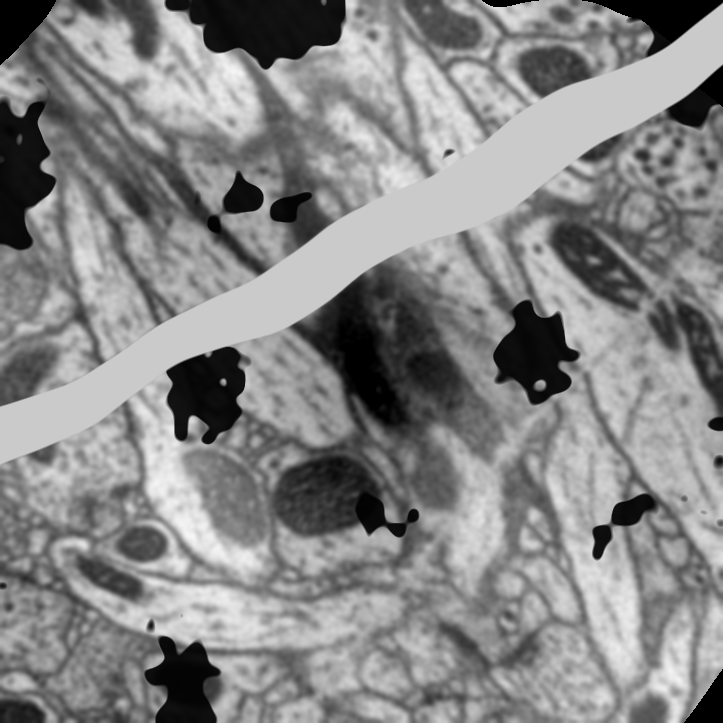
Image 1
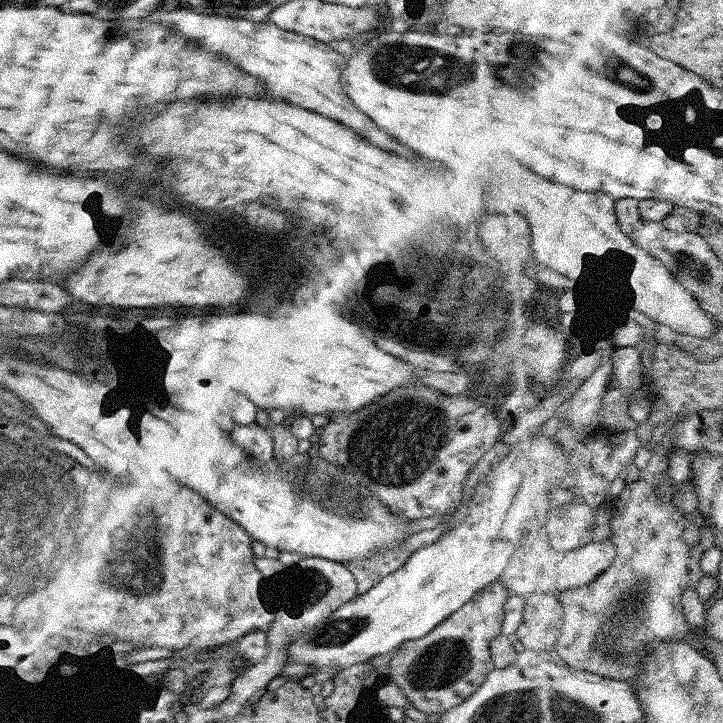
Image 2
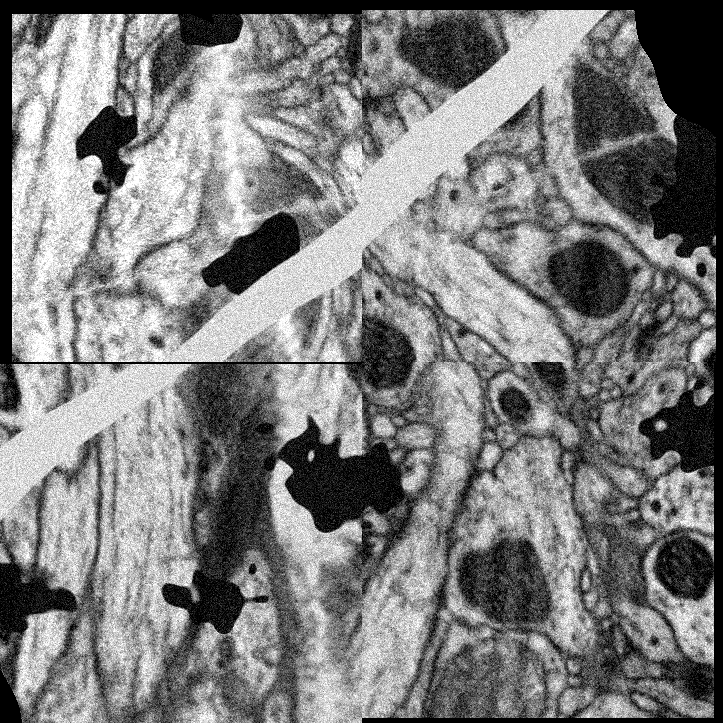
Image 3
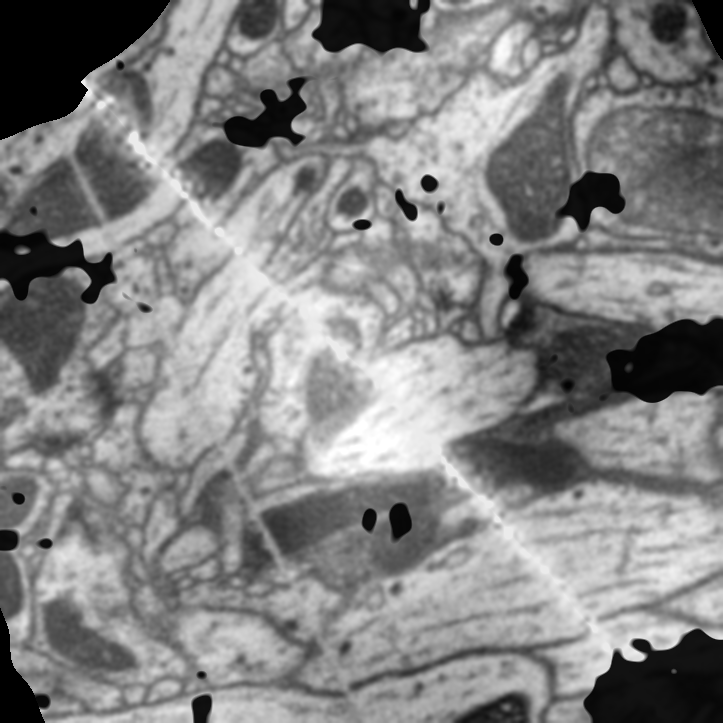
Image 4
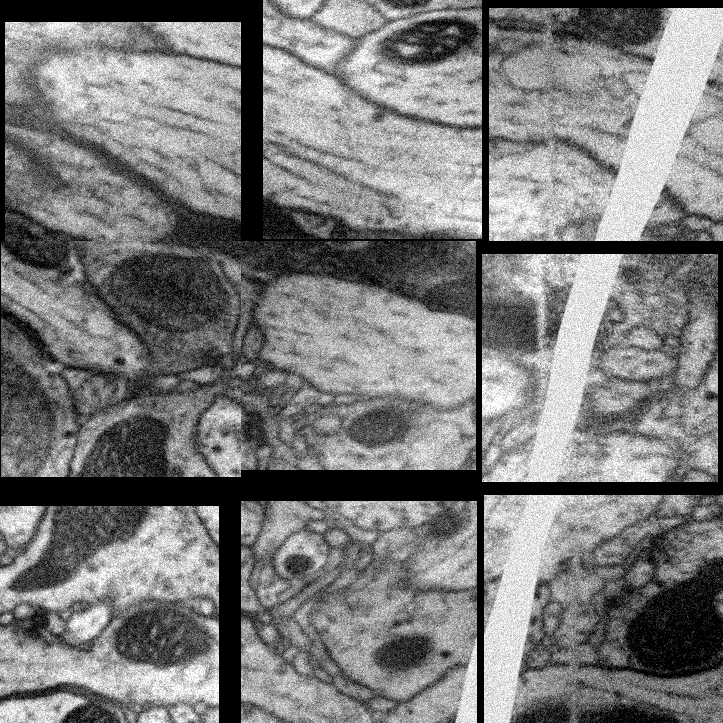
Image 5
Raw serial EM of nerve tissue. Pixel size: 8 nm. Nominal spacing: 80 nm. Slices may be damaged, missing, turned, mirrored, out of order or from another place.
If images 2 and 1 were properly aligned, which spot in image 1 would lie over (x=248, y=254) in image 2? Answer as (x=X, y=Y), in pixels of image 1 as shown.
(x=296, y=232)

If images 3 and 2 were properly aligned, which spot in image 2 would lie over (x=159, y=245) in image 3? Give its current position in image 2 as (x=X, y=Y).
(x=533, y=233)

